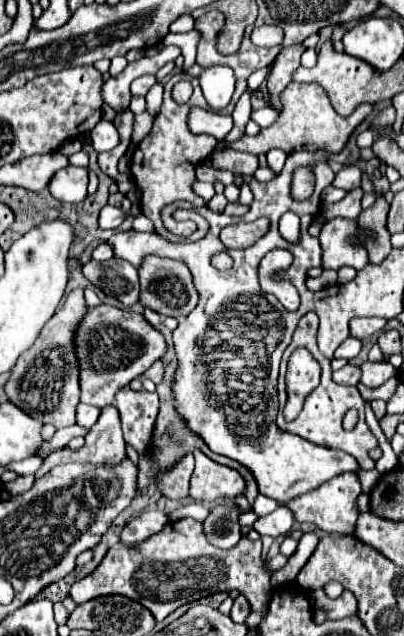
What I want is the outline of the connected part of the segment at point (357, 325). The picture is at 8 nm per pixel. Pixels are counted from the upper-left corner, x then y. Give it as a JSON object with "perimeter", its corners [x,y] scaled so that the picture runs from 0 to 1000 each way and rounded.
{"perimeter":[[[881,500],[866,506],[866,528],[886,535],[911,535],[941,519],[950,519],[955,509],[960,503],[941,503],[941,500]]]}

